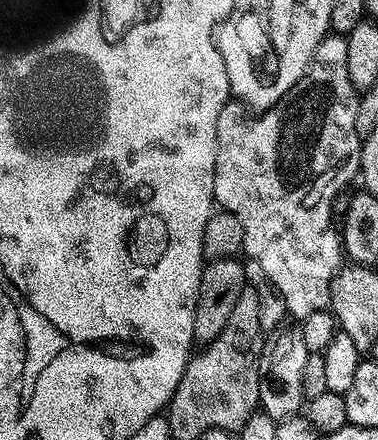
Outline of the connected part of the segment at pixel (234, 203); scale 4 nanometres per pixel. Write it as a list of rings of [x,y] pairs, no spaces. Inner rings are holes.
[[[328,32],[326,37],[317,43],[317,51],[313,51],[311,68],[281,99],[276,105],[270,105],[262,110],[258,115],[252,115],[248,106],[238,99],[228,100],[225,107],[221,107],[221,115],[217,115],[217,159],[215,160],[215,199],[220,210],[237,215],[241,219],[241,227],[245,231],[242,252],[248,253],[246,256],[252,261],[261,263],[261,271],[271,281],[271,285],[279,292],[279,298],[283,300],[284,310],[291,313],[295,319],[302,319],[305,315],[313,315],[313,311],[327,309],[331,303],[331,284],[336,273],[341,268],[341,237],[331,226],[331,204],[335,201],[335,196],[350,183],[356,180],[359,172],[359,155],[361,152],[361,138],[355,120],[357,119],[357,107],[359,106],[360,90],[355,88],[355,84],[349,79],[349,63],[347,62],[347,38],[346,36]]]

